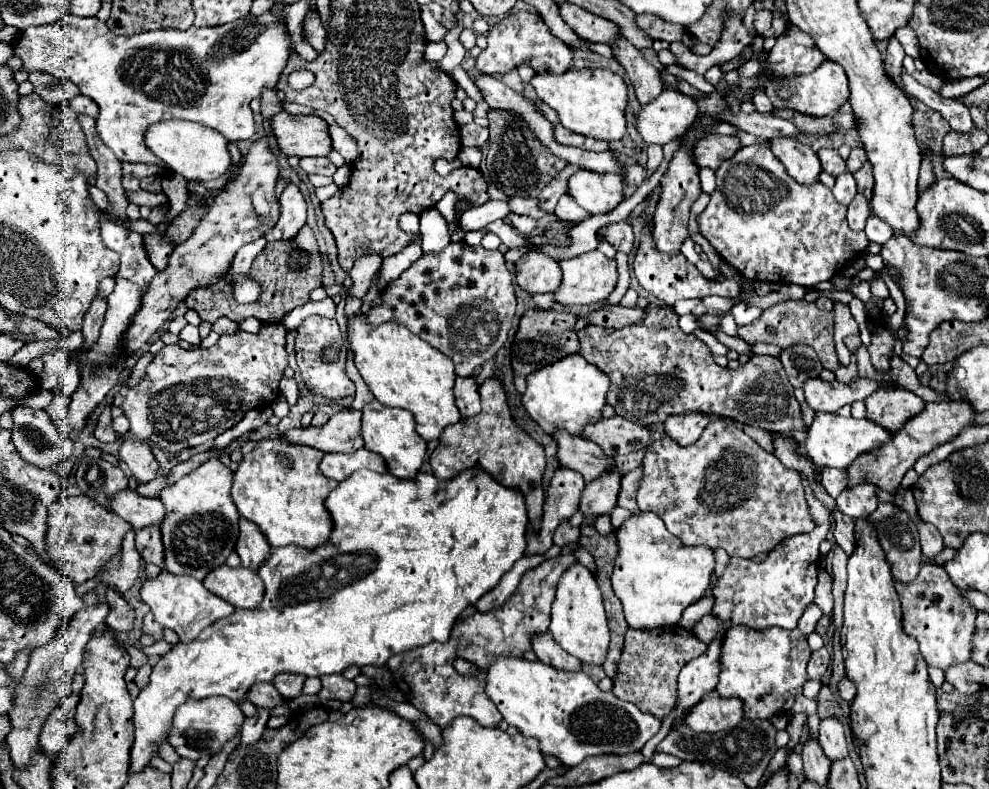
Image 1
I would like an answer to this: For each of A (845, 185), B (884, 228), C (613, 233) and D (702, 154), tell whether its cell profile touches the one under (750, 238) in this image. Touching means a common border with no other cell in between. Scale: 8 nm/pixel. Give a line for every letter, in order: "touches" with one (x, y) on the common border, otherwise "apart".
A: touches (836, 199)
B: touches (866, 236)
C: apart
D: touches (727, 158)

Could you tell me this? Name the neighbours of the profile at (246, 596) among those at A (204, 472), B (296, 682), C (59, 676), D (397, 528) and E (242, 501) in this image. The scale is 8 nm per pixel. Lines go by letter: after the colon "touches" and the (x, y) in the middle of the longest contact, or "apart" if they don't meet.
A: touches (212, 570)
B: apart
C: apart
D: touches (262, 597)
E: apart

